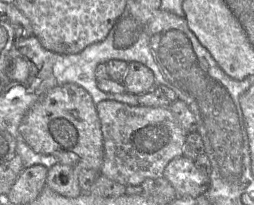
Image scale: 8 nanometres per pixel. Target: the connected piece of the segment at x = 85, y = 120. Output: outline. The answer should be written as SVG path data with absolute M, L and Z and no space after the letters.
M66 83L56 86L47 91L30 109L25 113L19 125L19 135L29 147L38 154L52 155L58 159L58 163L70 165L73 167L84 167L100 171L103 163L103 136L101 131L101 123L97 114L96 105L93 102L91 95L81 86L74 83Z

